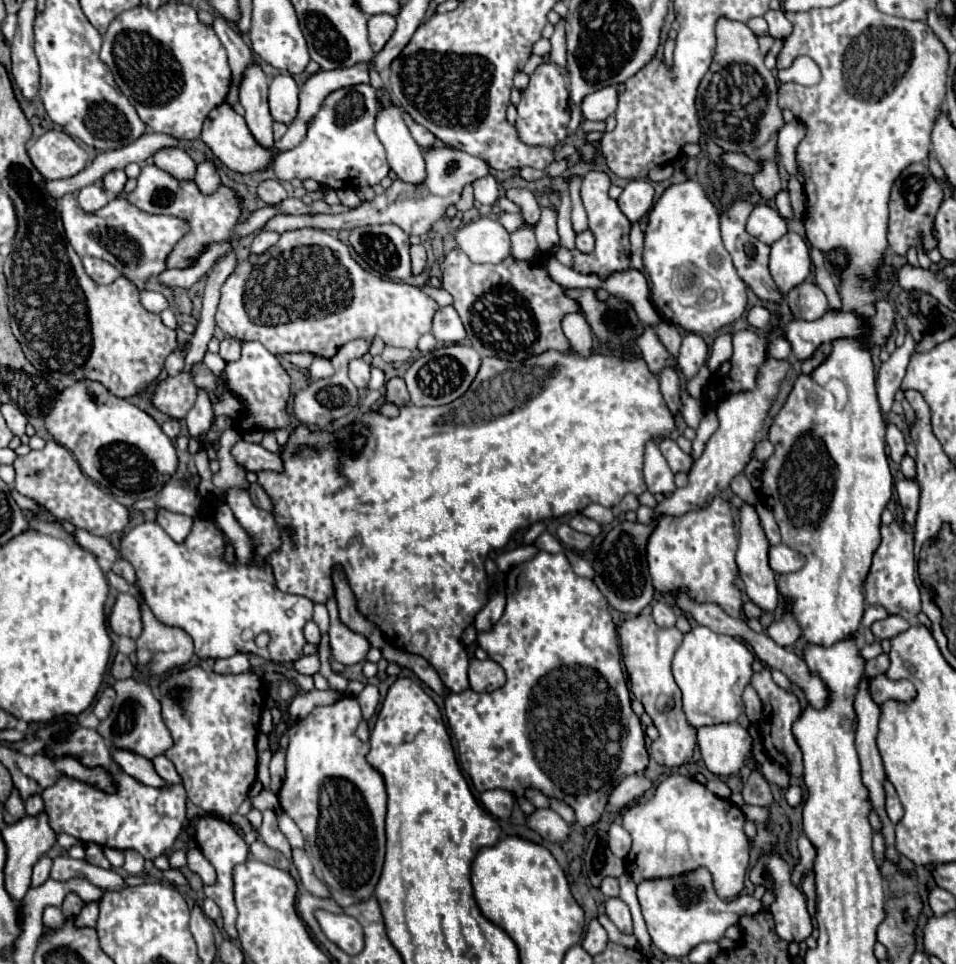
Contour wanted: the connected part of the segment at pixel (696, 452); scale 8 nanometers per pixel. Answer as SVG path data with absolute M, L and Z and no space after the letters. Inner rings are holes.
M715 411L713 413L707 413L703 419L701 419L701 425L699 425L699 429L697 429L697 437L695 437L695 441L693 441L693 459L699 459L701 457L701 453L703 453L703 449L705 449L705 445L707 445L707 441L709 441L709 437L711 437L711 433L717 429L717 417L715 417Z

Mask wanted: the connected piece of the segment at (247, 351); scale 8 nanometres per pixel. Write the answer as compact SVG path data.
M259 341L243 343L241 359L233 365L227 365L225 369L225 381L233 393L237 393L241 399L245 399L245 417L237 421L237 427L241 431L249 429L279 429L289 423L287 415L287 401L291 397L289 391L289 375L281 367L279 359L267 351Z

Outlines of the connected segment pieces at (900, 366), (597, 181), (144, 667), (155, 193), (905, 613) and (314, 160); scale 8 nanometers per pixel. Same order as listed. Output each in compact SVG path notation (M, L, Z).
M907 333L905 343L895 349L895 353L891 355L891 359L887 363L881 363L881 369L877 373L877 397L879 397L881 411L885 415L891 411L893 395L905 377L905 371L907 371L907 365L909 365L913 351L915 351L915 341Z
M589 171L583 177L583 185L581 185L581 199L589 217L589 229L595 235L595 249L591 253L581 253L577 249L565 249L559 247L555 257L557 261L561 261L563 265L579 271L579 273L597 273L599 277L607 277L613 271L623 271L631 265L629 261L629 227L631 223L627 221L627 217L621 213L617 201L613 201L609 197L609 187L611 187L611 179L607 173L603 171Z
M139 595L143 629L137 639L137 669L147 677L159 675L163 669L171 671L175 667L185 665L193 657L193 641L191 637L177 627L161 625L145 603L143 595Z
M145 165L141 169L141 175L137 177L137 187L127 195L127 199L137 205L145 213L163 213L163 215L175 215L191 225L191 231L177 243L173 253L167 259L167 267L187 267L191 265L201 251L215 241L223 241L231 235L231 227L237 223L237 219L243 213L243 201L239 193L227 185L219 185L215 193L205 195L197 189L197 183L193 179L179 181L167 171L159 169L157 165Z
M899 523L881 527L881 545L875 551L869 571L869 585L865 585L865 601L869 605L881 605L889 615L899 615L907 621L915 621L921 611L919 587L915 585L915 559L913 559L913 535L903 531Z
M371 85L341 87L325 97L321 109L307 125L305 139L289 149L279 151L273 157L273 171L277 179L315 179L327 189L359 189L381 183L389 173L385 149L375 135L375 117L381 111L377 89Z

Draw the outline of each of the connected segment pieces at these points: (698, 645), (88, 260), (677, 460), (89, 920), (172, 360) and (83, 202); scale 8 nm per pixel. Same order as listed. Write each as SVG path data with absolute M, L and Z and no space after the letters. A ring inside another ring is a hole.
M703 625L691 627L691 631L683 635L683 643L673 657L673 677L683 693L683 711L687 721L693 727L735 721L743 709L739 703L743 703L743 689L753 675L753 661L755 655L743 639L713 633Z
M83 257L83 267L85 267L87 275L99 285L111 285L119 277L119 273L113 265L109 265L107 261L95 259L95 257Z
M661 439L659 449L661 449L661 453L663 453L663 457L669 463L673 473L689 473L693 459L691 459L691 455L683 453L673 439Z
M99 901L85 903L83 909L81 909L81 913L77 915L77 925L89 925L89 927L95 927L97 917L99 917Z
M177 349L175 353L171 353L171 355L167 357L167 361L165 361L165 371L167 371L167 375L175 377L175 375L181 373L181 369L183 369L183 365L185 365L185 363L183 363L185 351L187 351L187 349Z
M93 183L93 185L87 185L87 187L83 187L83 189L79 191L77 201L79 201L79 205L83 207L83 211L95 213L97 209L101 209L103 205L109 203L109 195L105 193L105 189L103 189L101 185Z

